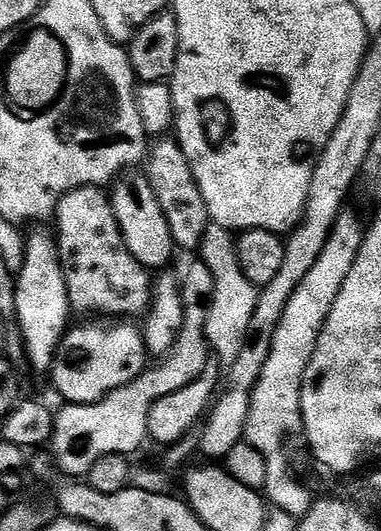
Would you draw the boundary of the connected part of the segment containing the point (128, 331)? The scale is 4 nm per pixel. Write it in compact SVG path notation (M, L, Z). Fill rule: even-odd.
M87 320L84 326L72 325L63 335L55 363L50 368L49 378L55 381L59 394L71 404L100 402L109 392L131 381L143 373L149 362L149 355L143 343L138 325L111 324L115 326L94 326Z

